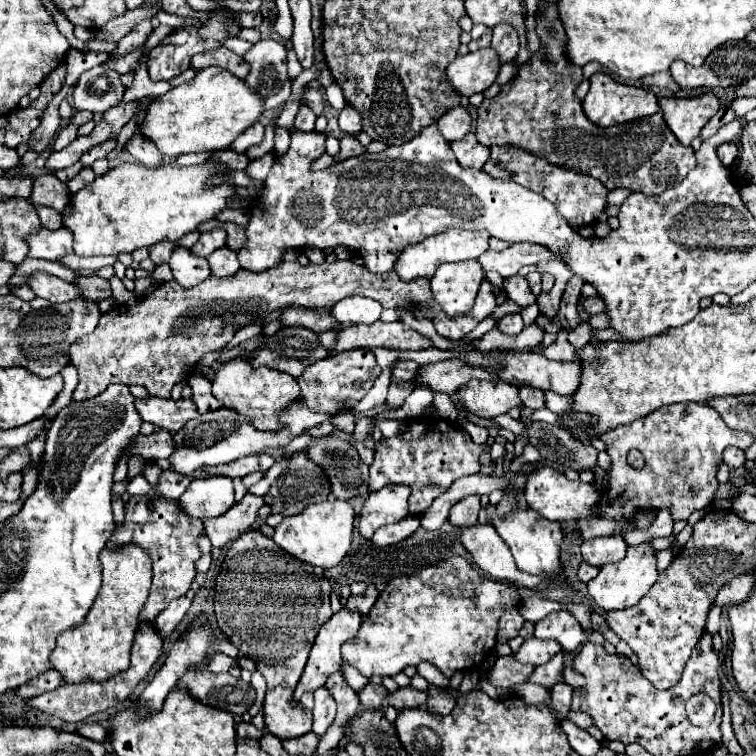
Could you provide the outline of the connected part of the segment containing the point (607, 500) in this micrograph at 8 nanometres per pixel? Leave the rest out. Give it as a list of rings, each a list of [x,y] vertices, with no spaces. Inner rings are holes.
[[[674,403],[660,407],[660,411],[636,419],[630,425],[600,433],[598,439],[606,443],[606,453],[610,455],[612,465],[606,469],[608,485],[602,489],[592,513],[576,521],[578,527],[574,535],[582,541],[602,535],[624,537],[626,525],[636,529],[638,515],[658,513],[662,509],[668,509],[674,521],[686,521],[692,511],[704,509],[714,501],[718,491],[716,473],[722,465],[724,449],[736,445],[746,451],[754,441],[752,435],[730,429],[718,411],[706,403]],[[626,449],[638,449],[644,455],[646,463],[642,469],[634,469],[626,463]]]

